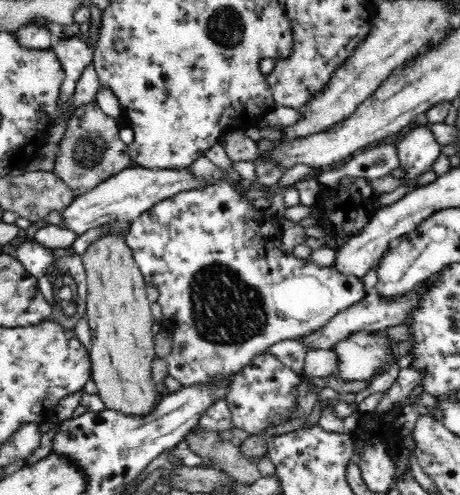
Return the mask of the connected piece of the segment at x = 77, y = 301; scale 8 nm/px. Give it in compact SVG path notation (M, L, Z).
M54 248L54 255L58 259L58 266L44 278L38 281L39 289L42 291L44 300L52 308L48 318L50 322L58 322L63 331L74 332L78 320L87 316L86 295L87 278L81 261L81 256L69 256L65 248Z

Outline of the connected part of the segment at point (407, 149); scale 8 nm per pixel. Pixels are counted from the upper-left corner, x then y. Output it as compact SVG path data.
M417 121L417 125L408 130L397 143L400 166L407 170L404 178L414 178L426 172L441 152L442 145L438 143L434 132L425 123Z

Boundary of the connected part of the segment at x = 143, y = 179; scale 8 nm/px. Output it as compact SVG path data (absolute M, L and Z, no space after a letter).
M129 166L93 189L82 193L68 206L65 206L60 211L62 226L59 228L72 232L74 235L82 235L108 224L108 222L130 222L132 219L137 219L152 205L159 203L160 200L170 198L179 192L202 187L206 186L201 186L201 182L194 178L191 172L187 171L187 168L150 169Z

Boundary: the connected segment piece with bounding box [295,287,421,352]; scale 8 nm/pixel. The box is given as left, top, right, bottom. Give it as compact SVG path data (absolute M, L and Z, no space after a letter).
M417 287L412 292L400 296L398 300L383 300L375 294L367 294L366 298L358 304L353 304L340 312L337 312L326 324L318 327L318 330L313 330L304 336L299 336L295 338L296 342L301 342L302 346L305 348L305 352L310 352L310 350L333 350L336 348L338 342L348 338L350 334L356 334L356 332L375 332L379 329L388 328L388 326L394 326L400 324L415 307L417 303L417 298L419 297L419 292Z

